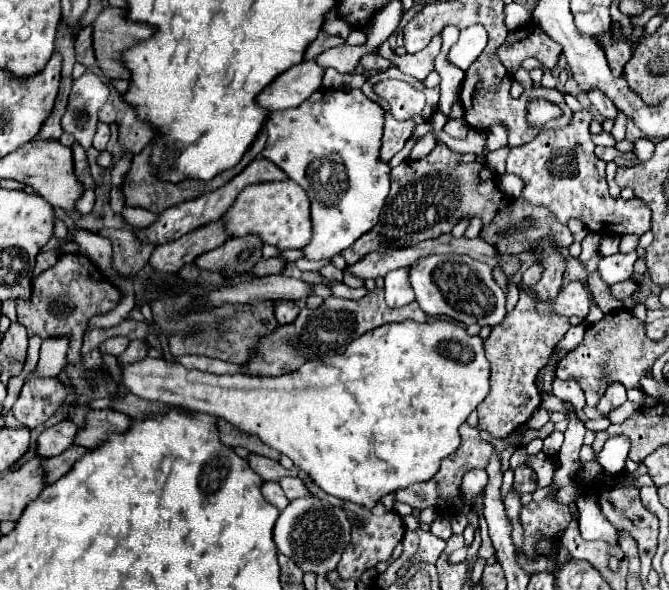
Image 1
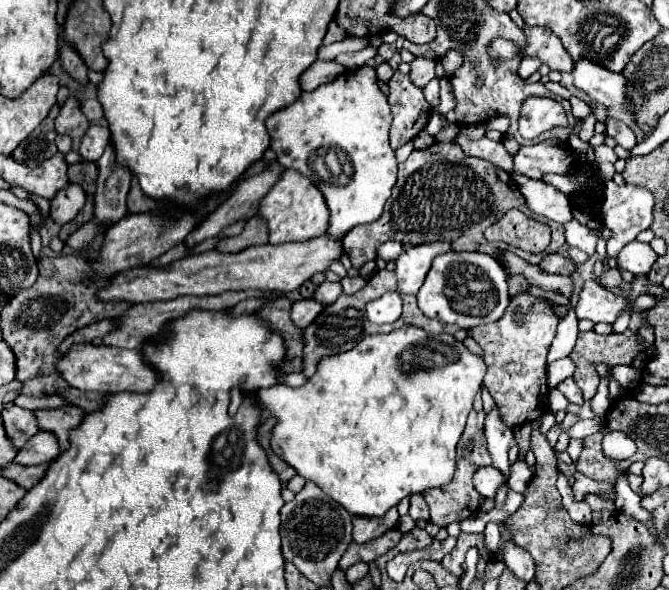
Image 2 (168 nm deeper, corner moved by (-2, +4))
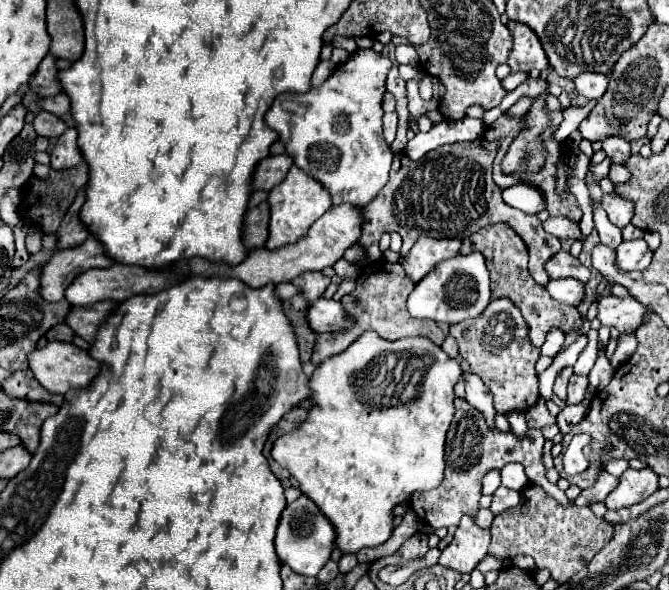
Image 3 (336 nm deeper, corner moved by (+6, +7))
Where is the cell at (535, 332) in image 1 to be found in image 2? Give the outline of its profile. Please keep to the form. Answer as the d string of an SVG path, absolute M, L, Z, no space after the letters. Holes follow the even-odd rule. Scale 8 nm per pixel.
M523 292L511 298L511 304L501 320L469 330L469 336L473 336L483 348L483 360L489 368L483 384L493 396L499 418L507 428L533 422L549 410L545 356L555 338L559 322L561 318L555 312L555 302L545 296Z

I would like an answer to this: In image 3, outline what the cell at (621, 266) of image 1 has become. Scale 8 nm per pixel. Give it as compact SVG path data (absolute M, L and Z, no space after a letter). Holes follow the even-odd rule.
M643 239L623 241L617 247L617 265L623 271L645 271L653 259L653 251Z

